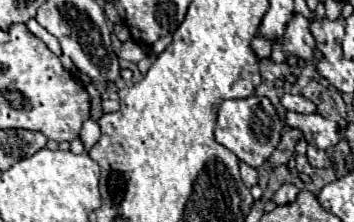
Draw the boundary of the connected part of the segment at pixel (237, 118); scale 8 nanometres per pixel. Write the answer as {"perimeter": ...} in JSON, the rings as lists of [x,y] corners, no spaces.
{"perimeter":[[[250,96],[242,100],[224,100],[220,104],[216,140],[228,150],[232,150],[242,162],[254,168],[262,166],[268,160],[268,156],[280,142],[280,134],[282,134],[282,120],[268,98]]]}

